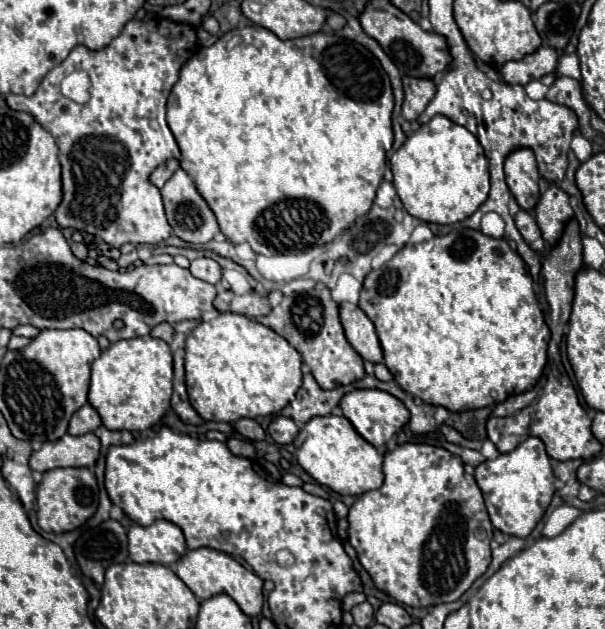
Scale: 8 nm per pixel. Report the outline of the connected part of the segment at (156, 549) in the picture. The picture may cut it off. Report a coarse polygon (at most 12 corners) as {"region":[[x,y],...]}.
{"region":[[157,519],[131,525],[129,559],[175,565],[187,551],[183,531]]}

